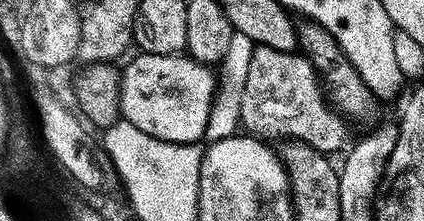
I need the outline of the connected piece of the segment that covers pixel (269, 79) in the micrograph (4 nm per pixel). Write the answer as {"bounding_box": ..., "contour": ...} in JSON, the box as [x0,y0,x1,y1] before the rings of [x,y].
{"bounding_box":[240,46,349,153],"contour":[[[254,46],[240,110],[240,127],[247,134],[265,141],[280,139],[305,143],[325,153],[343,152],[349,142],[348,127],[344,123],[347,123],[345,116],[332,106],[322,86],[321,76],[307,55]]]}

